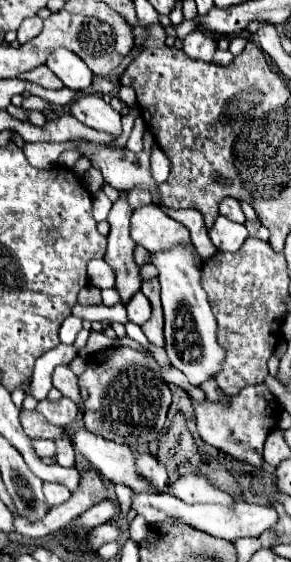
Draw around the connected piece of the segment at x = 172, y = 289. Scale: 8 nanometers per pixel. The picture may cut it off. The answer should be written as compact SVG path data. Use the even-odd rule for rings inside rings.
M176 244L164 252L152 252L150 264L156 266L158 282L162 288L160 296L164 308L166 354L172 366L184 372L190 384L198 386L220 372L224 348L216 340L216 318L200 284L200 268L196 268L196 260L192 260L192 256L192 248L180 248L180 244Z

